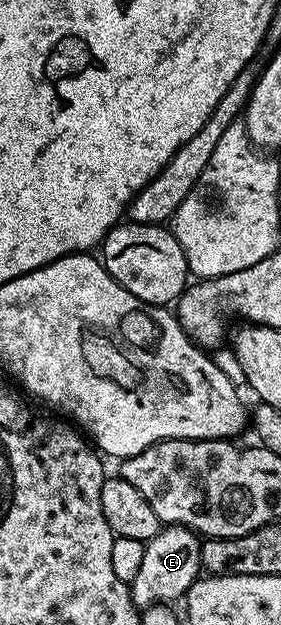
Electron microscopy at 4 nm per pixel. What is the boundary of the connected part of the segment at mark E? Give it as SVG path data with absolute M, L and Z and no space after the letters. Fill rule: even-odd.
M168 524L161 529L159 534L149 539L145 544L142 564L135 575L135 581L130 584L133 603L139 609L144 609L153 603L171 603L174 602L173 599L180 600L189 591L190 585L200 576L202 568L201 544L197 533L187 530L181 524Z

